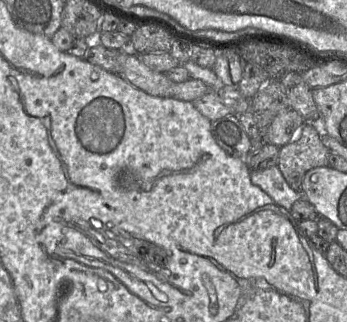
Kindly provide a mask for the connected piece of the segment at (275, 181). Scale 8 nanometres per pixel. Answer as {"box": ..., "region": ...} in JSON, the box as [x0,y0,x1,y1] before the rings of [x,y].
{"box":[250,165,302,211],"region":[[[276,165],[264,170],[251,170],[250,179],[252,184],[262,189],[276,204],[288,211],[302,197],[302,194],[290,187]]]}

